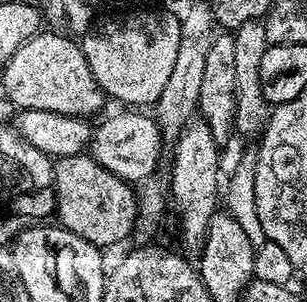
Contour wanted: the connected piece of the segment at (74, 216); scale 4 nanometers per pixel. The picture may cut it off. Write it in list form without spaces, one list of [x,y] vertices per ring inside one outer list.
[[[87,153],[59,159],[54,166],[56,188],[55,217],[64,229],[82,236],[90,244],[101,248],[120,242],[133,229],[137,229],[136,204],[138,194],[129,183],[114,172],[102,168]]]

